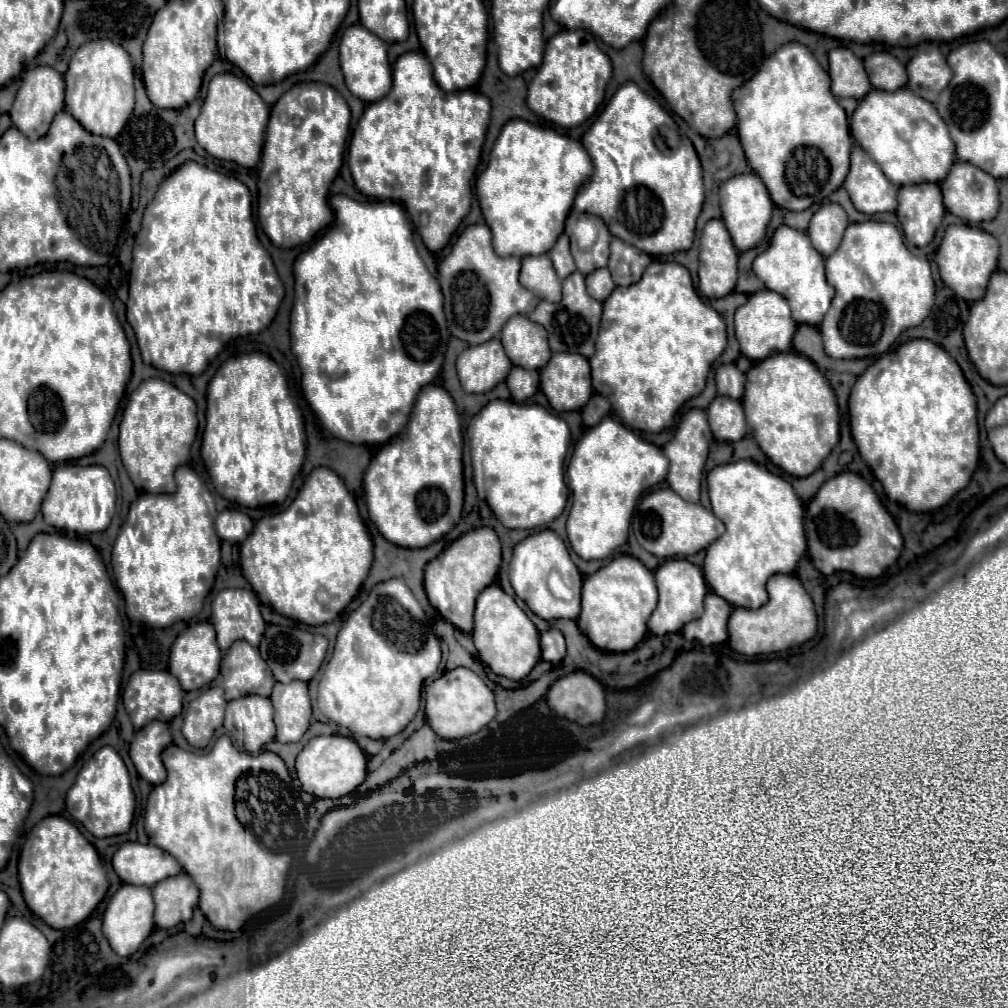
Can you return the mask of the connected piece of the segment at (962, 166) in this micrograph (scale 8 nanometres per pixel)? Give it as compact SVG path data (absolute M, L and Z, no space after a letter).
M956 161L948 173L948 177L940 183L942 195L944 195L944 205L946 209L960 217L966 219L968 223L982 223L982 221L990 221L996 217L998 213L998 185L996 179L988 173L984 173L982 169L976 169L976 165L972 163L964 163L964 161Z

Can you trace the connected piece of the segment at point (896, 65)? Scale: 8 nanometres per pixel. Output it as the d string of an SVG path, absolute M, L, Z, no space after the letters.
M872 53L864 59L866 73L872 87L884 91L896 91L908 83L904 65L890 53Z

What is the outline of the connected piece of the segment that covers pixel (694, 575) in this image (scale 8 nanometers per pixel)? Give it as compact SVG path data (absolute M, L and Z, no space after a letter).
M670 559L664 561L656 571L656 585L658 585L658 605L650 615L648 629L654 635L666 635L666 633L678 633L688 621L694 621L696 617L702 617L704 613L704 595L708 591L704 575L700 567L686 559Z

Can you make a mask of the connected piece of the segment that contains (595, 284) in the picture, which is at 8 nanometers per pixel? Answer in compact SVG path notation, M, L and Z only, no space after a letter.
M604 267L604 269L596 269L594 273L586 275L586 287L592 297L596 297L598 301L604 301L604 299L608 299L608 295L612 293L612 289L616 285L610 277L610 271Z

